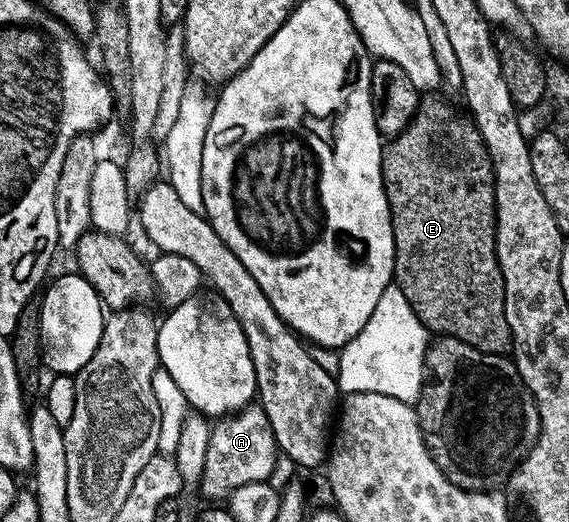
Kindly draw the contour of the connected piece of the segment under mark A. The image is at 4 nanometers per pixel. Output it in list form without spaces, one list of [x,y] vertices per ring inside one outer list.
[[[248,405],[238,413],[220,418],[211,428],[209,449],[205,453],[205,469],[201,488],[211,501],[230,496],[241,485],[267,481],[273,471],[277,446],[269,418],[259,405]]]

